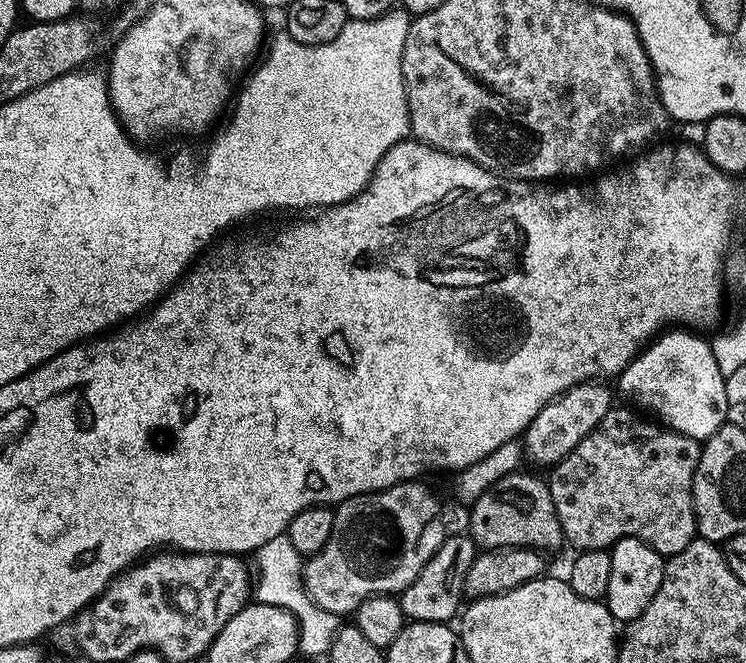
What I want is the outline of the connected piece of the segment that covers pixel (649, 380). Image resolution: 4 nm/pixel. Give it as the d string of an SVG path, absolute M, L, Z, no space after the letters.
M674 328L657 335L620 373L616 388L656 412L656 418L665 427L703 442L727 421L730 405L726 398L725 376L718 368L715 349L690 332L693 331Z

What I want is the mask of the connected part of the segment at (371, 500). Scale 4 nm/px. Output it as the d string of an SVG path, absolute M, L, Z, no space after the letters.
M368 492L365 496L356 496L353 500L345 500L335 509L336 529L332 531L330 542L322 551L307 557L304 565L304 588L317 606L324 612L330 612L337 618L355 613L364 602L372 596L387 596L384 588L368 588L368 584L376 584L376 580L388 580L388 576L396 576L396 568L404 564L404 552L408 552L408 536L404 536L404 524L400 524L400 516L388 508L388 504L380 504L380 492Z

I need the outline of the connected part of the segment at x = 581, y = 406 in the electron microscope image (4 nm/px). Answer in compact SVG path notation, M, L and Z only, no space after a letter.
M604 382L576 384L567 392L560 393L552 403L547 404L536 415L526 433L530 460L532 456L532 460L536 464L548 464L547 466L559 464L561 460L568 457L570 450L574 450L574 446L578 446L578 442L582 442L582 438L590 435L598 426L598 422L602 422L604 415L612 411L614 407L614 401L612 401L613 389L610 390L606 385L596 383Z

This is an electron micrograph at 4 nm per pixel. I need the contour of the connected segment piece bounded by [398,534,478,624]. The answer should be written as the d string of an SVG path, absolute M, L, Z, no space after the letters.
M449 535L443 546L428 559L426 566L422 566L418 578L414 578L414 582L410 582L410 586L399 593L400 605L409 621L448 624L451 616L455 617L461 611L460 600L465 599L466 576L470 574L470 568L478 555L476 541L471 535L463 535Z

